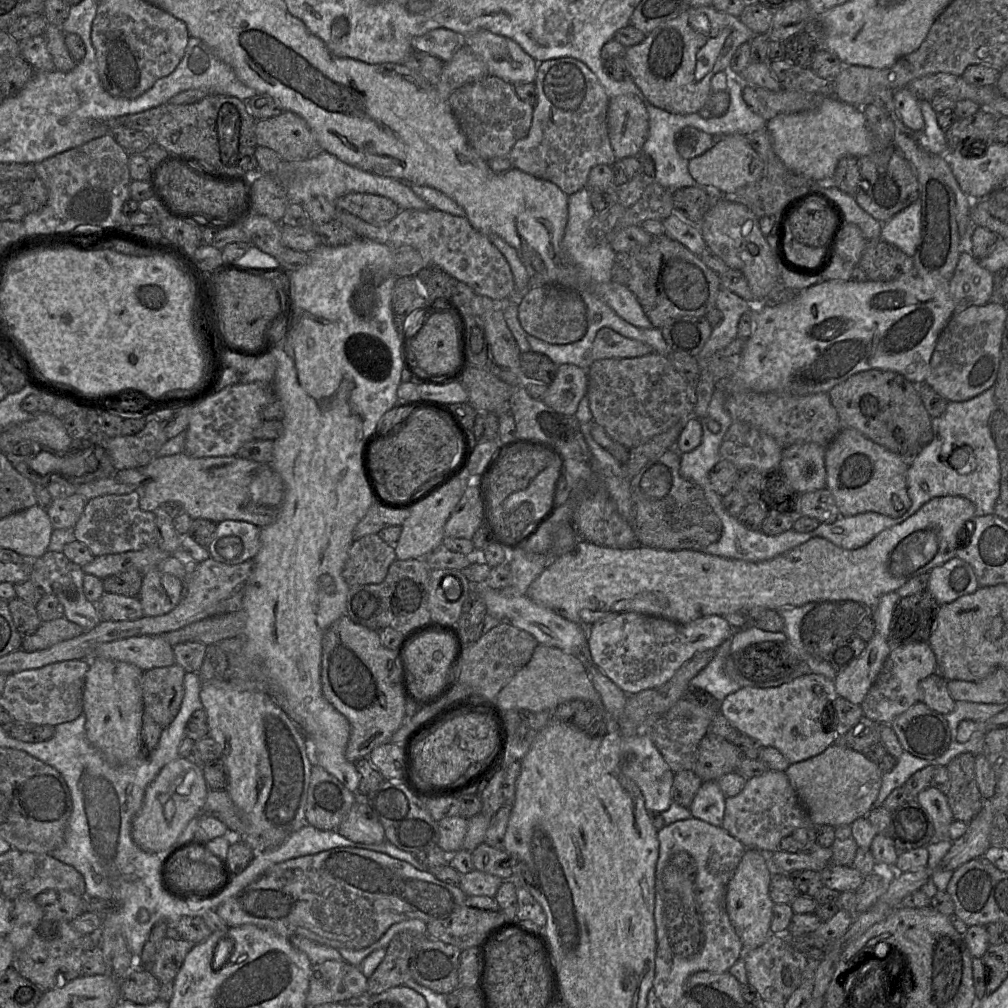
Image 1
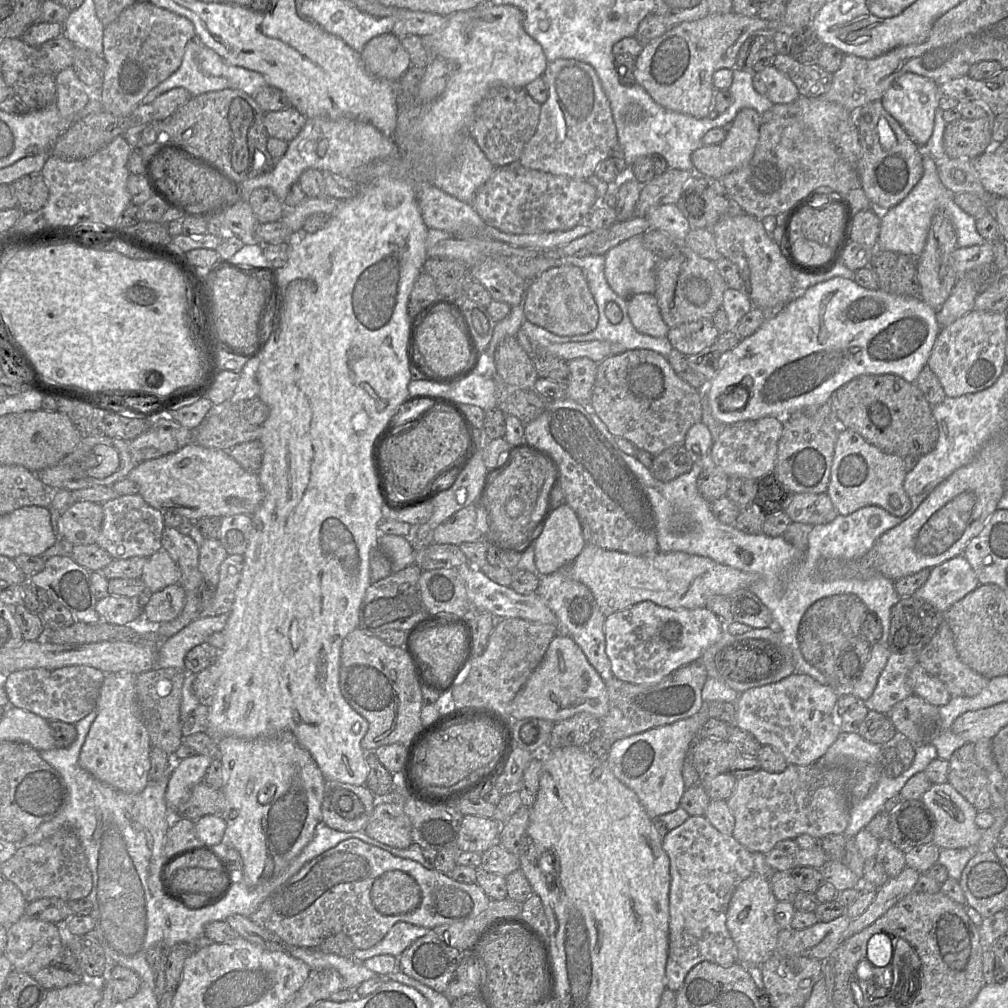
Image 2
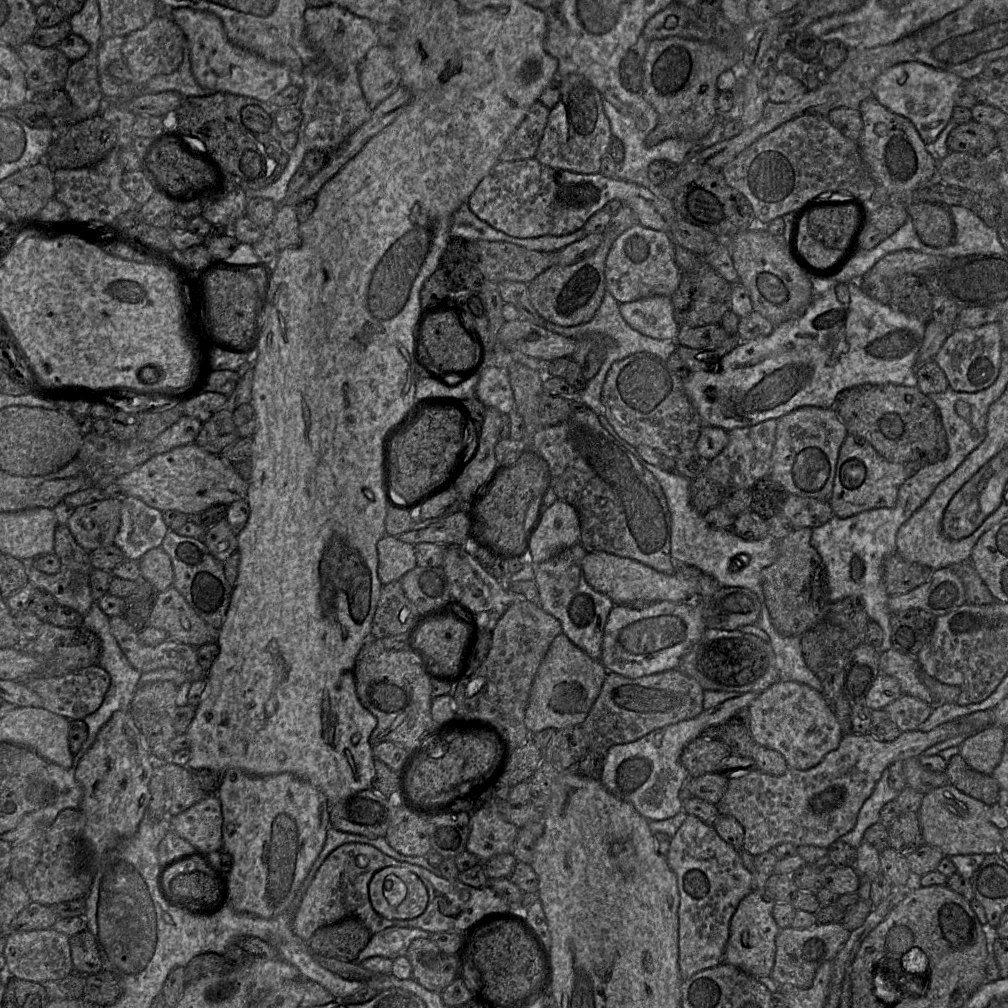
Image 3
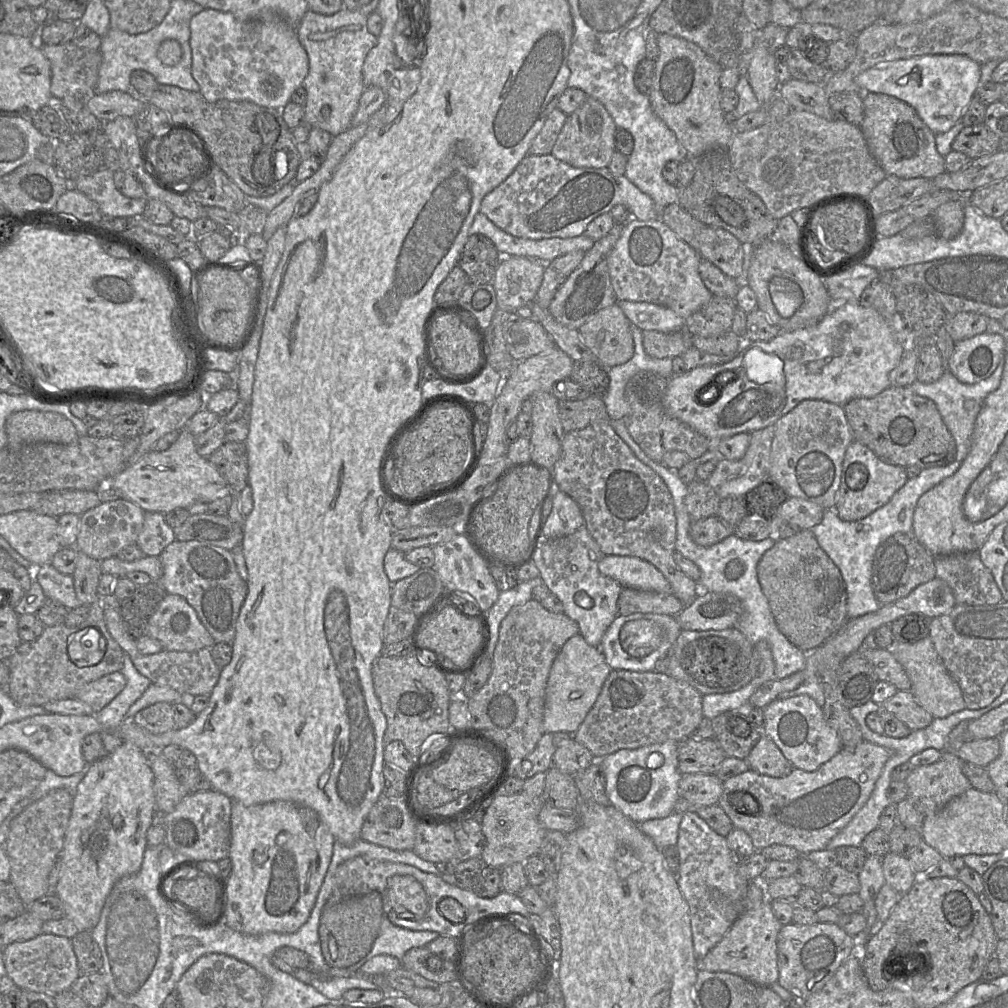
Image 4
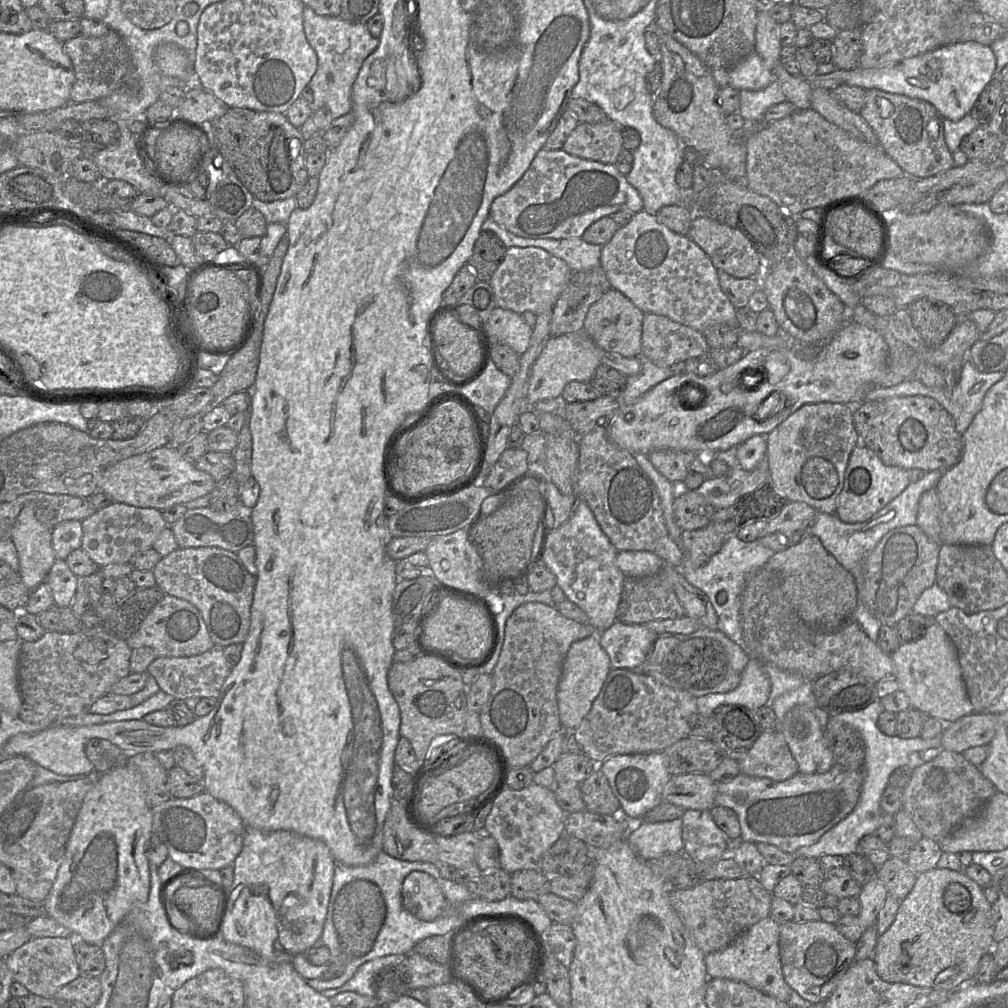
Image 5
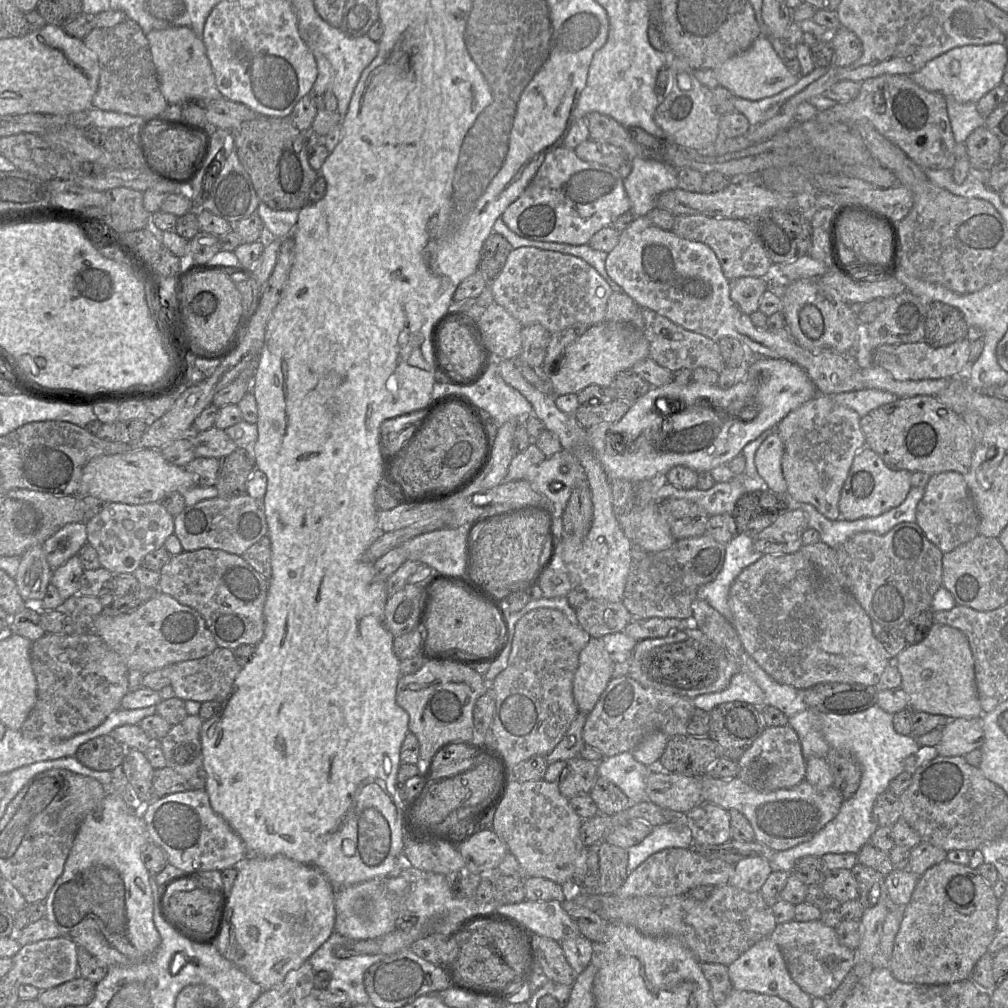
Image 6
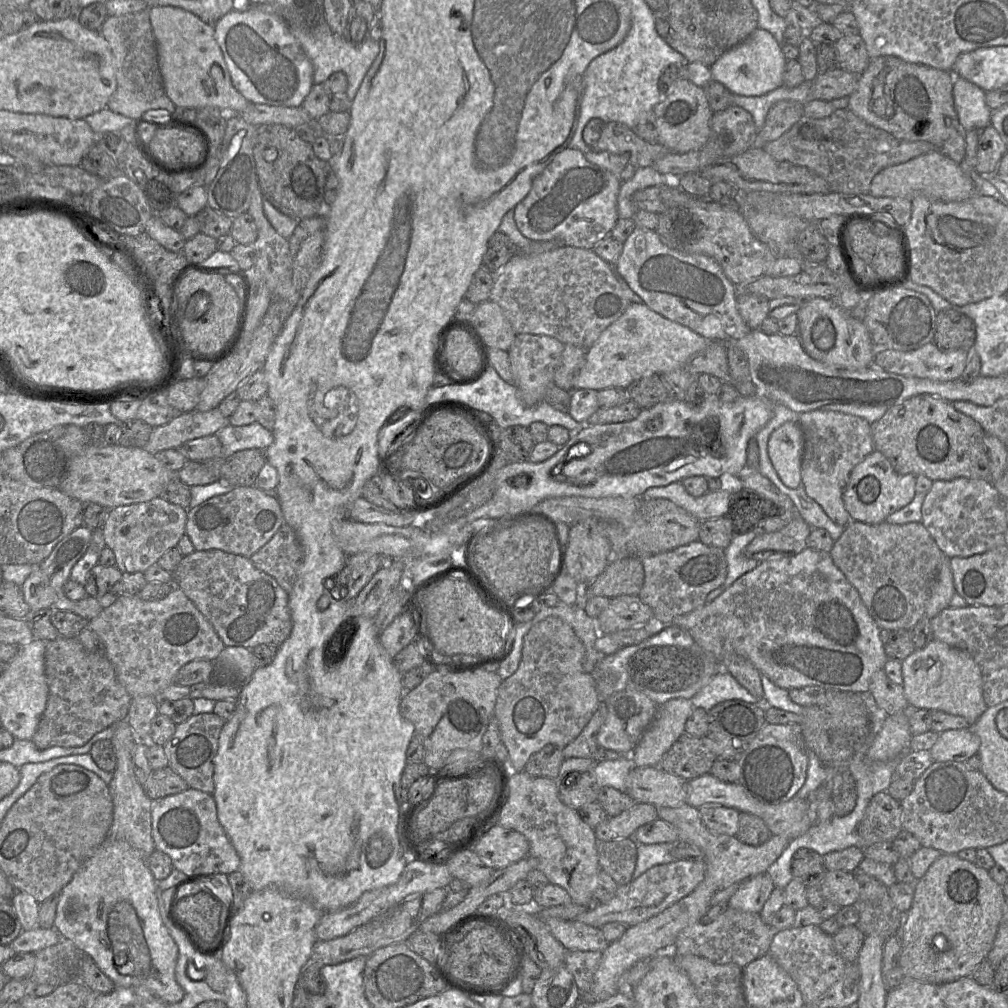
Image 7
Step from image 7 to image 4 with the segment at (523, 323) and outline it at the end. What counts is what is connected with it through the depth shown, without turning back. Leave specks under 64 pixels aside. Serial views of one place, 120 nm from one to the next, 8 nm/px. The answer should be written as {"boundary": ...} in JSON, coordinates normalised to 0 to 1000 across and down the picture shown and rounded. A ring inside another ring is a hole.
{"boundary":[[[499,254],[489,276],[493,306],[512,309],[531,299],[537,284],[541,262],[515,254]]]}

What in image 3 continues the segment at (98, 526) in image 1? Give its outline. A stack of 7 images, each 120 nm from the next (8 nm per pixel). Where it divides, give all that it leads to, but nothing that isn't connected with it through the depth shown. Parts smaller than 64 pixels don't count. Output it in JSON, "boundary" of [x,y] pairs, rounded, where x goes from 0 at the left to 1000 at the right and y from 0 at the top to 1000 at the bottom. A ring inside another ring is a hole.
{"boundary":[[[125,492],[120,496],[119,512],[120,519],[112,541],[120,545],[125,556],[137,557],[149,545],[158,543],[168,526],[163,519],[162,509],[135,493]]]}

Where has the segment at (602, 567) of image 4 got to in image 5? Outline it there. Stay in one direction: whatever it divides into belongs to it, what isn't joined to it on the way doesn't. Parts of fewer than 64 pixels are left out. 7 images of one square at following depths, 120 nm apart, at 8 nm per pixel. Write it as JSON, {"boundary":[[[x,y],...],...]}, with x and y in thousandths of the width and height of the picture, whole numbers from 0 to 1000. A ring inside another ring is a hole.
{"boundary":[[[615,547],[611,560],[620,571],[639,572],[656,566],[659,557],[646,547]]]}

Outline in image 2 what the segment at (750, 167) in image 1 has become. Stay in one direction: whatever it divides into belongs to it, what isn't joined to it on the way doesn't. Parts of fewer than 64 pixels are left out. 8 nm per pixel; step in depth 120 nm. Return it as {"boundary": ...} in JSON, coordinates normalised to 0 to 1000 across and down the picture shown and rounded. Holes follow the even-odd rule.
{"boundary":[[[746,107],[734,109],[714,143],[695,145],[687,152],[686,158],[689,171],[694,175],[716,178],[720,173],[741,163],[752,142],[755,123],[756,116],[750,109]]]}

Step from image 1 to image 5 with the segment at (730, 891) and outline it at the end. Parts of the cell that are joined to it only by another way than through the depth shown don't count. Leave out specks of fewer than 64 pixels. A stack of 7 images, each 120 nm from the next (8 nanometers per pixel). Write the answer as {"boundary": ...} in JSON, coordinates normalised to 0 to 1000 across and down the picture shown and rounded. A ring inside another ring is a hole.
{"boundary":[[[765,909],[745,919],[718,942],[699,947],[698,954],[703,970],[718,970],[737,974],[758,986],[783,994],[785,983],[779,973],[774,953],[773,920]]]}

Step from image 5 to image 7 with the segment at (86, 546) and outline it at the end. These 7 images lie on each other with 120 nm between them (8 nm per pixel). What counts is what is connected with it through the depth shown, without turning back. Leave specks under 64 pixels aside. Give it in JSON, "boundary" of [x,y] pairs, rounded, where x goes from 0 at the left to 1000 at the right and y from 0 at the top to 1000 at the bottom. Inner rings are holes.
{"boundary":[[[159,493],[109,505],[101,527],[105,543],[113,548],[115,563],[121,568],[142,568],[156,560],[157,555],[167,546],[174,544],[184,531],[186,507],[187,505]]]}

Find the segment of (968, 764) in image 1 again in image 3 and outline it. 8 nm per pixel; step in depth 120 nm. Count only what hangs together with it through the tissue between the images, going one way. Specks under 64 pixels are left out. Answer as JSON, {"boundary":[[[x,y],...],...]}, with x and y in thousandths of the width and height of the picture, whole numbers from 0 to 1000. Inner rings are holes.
{"boundary":[[[950,747],[939,756],[938,767],[941,777],[954,787],[980,800],[989,798],[992,780],[984,769],[964,763]]]}

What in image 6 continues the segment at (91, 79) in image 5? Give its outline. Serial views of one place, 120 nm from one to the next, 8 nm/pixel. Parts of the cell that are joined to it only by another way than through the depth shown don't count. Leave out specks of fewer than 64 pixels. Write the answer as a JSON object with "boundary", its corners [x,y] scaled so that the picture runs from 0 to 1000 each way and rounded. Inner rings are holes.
{"boundary":[[[125,19],[113,27],[94,27],[82,38],[82,42],[95,54],[99,68],[97,88],[91,99],[92,107],[138,116],[161,112],[166,107],[146,35],[137,23]]]}

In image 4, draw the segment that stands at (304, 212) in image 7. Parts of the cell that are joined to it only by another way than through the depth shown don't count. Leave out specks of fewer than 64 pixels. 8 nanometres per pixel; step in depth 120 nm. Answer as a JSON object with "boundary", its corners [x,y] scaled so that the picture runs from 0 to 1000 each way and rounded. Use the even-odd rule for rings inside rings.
{"boundary":[[[219,98],[206,102],[202,113],[192,121],[204,140],[215,165],[242,190],[249,195],[265,195],[276,190],[282,184],[293,180],[300,161],[289,128],[280,117],[279,108],[258,105],[248,100]]]}

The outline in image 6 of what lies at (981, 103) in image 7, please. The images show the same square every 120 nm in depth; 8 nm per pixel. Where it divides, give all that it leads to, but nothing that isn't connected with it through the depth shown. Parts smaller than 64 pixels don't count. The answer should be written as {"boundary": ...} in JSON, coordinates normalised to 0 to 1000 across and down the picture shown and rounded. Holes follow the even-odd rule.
{"boundary":[[[938,97],[939,112],[948,143],[956,143],[959,136],[969,127],[977,125],[978,118],[969,110],[968,102],[951,102]]]}

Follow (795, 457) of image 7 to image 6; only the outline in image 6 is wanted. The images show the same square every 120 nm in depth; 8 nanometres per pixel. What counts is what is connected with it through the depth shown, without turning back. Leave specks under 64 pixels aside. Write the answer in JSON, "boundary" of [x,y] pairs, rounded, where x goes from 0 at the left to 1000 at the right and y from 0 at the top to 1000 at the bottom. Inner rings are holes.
{"boundary":[[[771,430],[764,431],[749,450],[749,462],[759,478],[759,483],[770,490],[781,489],[781,479],[776,469],[777,439]]]}

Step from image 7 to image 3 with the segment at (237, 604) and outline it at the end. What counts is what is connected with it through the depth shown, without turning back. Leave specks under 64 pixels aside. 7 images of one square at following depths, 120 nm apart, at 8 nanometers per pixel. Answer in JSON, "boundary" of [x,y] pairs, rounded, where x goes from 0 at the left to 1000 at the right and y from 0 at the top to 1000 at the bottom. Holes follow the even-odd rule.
{"boundary":[[[169,525],[159,542],[168,551],[171,558],[173,566],[171,581],[184,593],[199,614],[218,625],[231,586],[231,582],[223,573],[222,559],[213,555],[202,539],[193,534],[180,532]]]}

